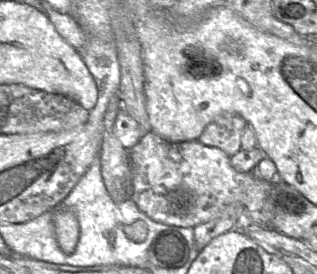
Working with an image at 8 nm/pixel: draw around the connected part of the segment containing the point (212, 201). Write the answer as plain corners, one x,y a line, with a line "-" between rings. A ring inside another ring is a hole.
153,130
128,151
132,174
132,199
140,211
152,220
173,227
195,228
211,221
233,203
245,207
247,223
271,228
275,215
272,199
272,183
267,182
256,174
240,173
230,162
230,157
220,149
200,144
199,141
174,143
167,141

